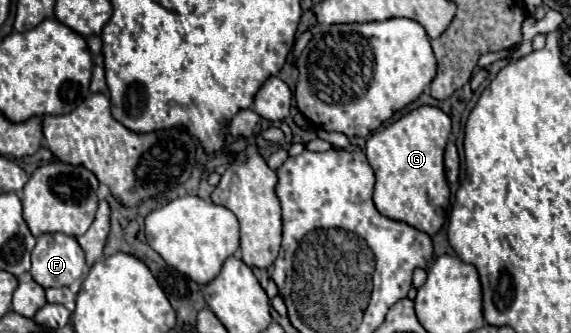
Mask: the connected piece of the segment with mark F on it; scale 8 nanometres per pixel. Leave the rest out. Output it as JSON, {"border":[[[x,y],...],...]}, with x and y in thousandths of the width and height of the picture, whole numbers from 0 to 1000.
{"border":[[[74,703],[56,751],[56,835],[77,859],[123,859],[151,805],[147,757],[130,709]]]}

